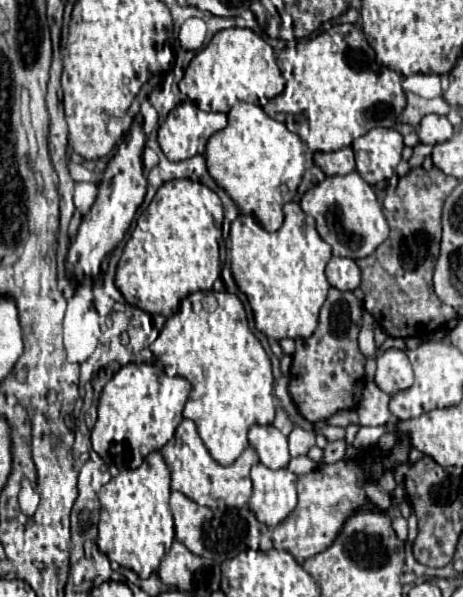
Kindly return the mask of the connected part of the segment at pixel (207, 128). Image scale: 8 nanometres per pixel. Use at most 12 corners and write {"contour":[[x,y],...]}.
{"contour":[[181,102],[159,126],[169,160],[205,152],[225,114]]}

